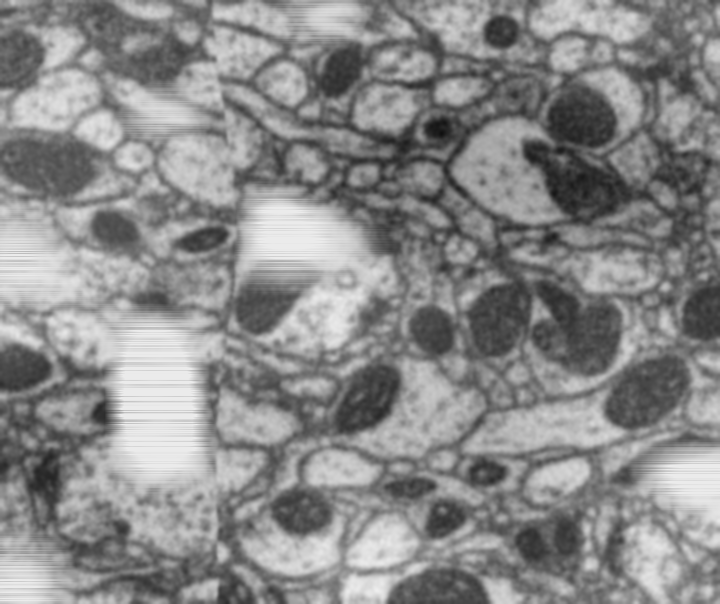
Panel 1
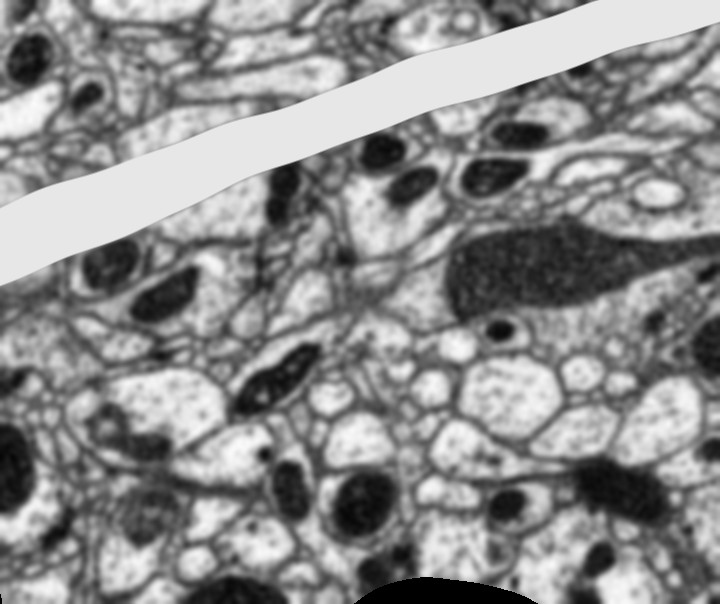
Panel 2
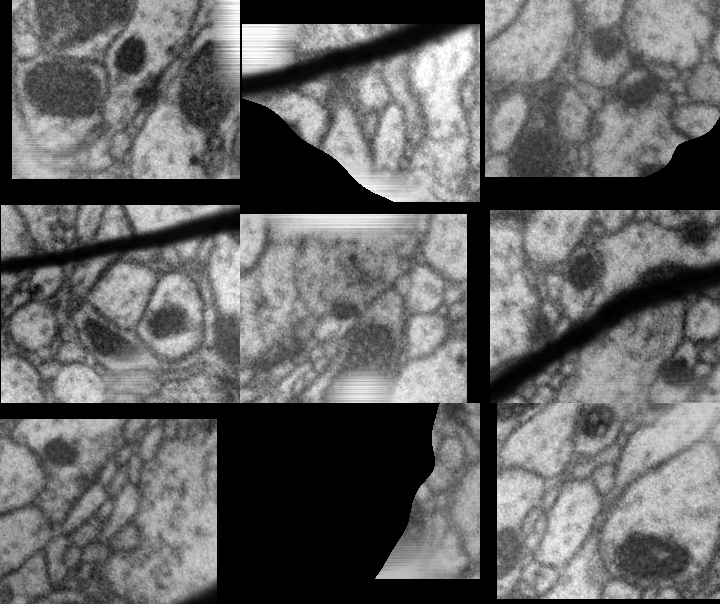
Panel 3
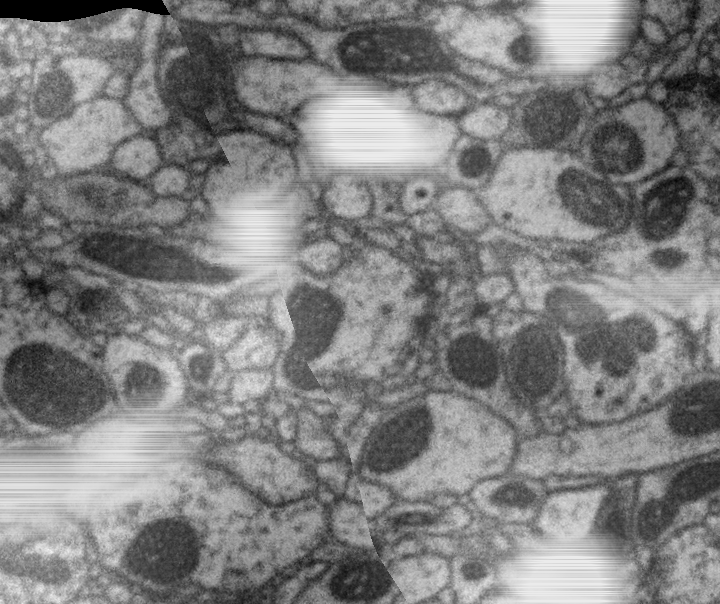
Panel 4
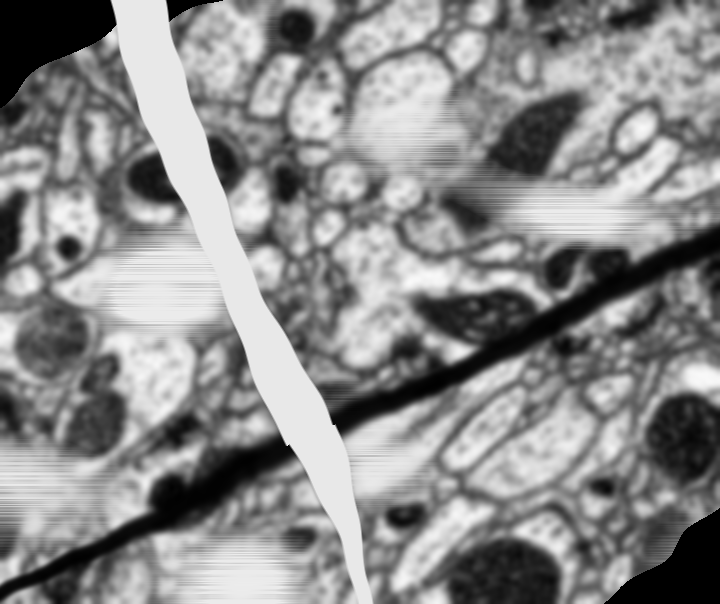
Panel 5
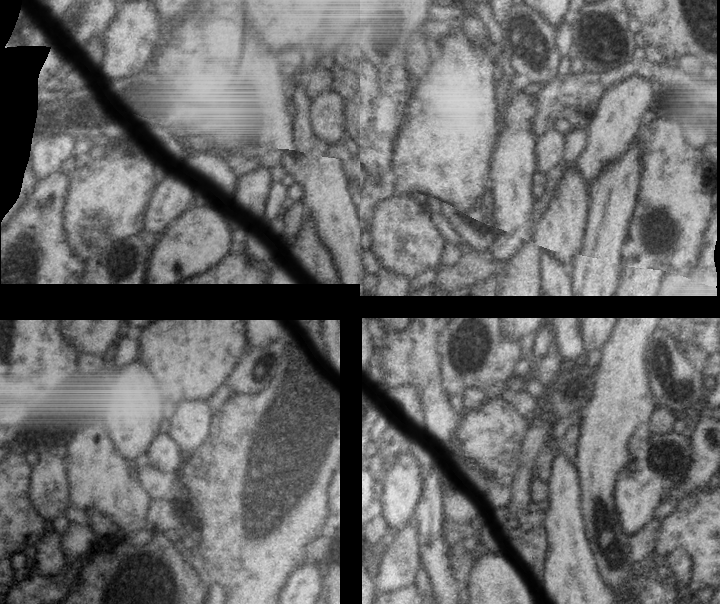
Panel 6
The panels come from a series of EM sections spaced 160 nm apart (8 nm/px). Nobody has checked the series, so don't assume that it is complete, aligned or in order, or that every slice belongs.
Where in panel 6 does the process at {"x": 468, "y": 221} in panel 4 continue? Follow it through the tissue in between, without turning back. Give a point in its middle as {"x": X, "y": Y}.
{"x": 252, "y": 194}

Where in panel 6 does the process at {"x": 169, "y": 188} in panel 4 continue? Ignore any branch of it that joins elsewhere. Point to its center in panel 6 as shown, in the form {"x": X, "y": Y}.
{"x": 190, "y": 423}

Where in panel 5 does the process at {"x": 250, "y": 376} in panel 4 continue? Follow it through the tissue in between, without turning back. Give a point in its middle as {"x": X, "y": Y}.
{"x": 504, "y": 253}

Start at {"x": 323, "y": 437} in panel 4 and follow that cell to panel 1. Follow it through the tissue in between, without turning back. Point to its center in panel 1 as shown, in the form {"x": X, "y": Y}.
{"x": 320, "y": 388}

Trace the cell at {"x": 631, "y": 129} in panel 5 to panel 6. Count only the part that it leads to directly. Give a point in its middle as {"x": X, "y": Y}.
{"x": 298, "y": 596}

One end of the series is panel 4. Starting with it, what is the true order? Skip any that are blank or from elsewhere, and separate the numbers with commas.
4, 1, 3, 5, 2, 6

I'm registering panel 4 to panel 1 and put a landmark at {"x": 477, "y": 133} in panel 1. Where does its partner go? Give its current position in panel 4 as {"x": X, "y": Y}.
{"x": 516, "y": 163}

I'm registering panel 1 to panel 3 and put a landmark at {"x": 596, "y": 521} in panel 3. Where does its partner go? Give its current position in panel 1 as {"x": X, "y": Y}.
{"x": 378, "y": 453}

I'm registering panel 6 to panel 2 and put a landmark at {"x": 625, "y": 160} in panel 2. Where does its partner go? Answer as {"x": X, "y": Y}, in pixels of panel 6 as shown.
{"x": 379, "y": 556}

